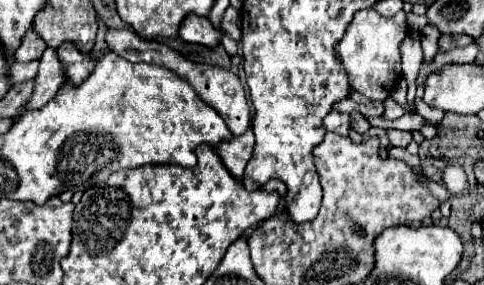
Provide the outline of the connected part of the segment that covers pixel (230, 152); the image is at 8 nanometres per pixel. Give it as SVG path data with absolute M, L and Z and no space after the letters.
M249 129L245 135L231 137L231 141L221 141L215 147L215 151L223 159L225 167L229 169L229 173L233 173L237 179L241 179L243 169L245 169L247 161L251 159L253 145L255 145L255 137L253 137L253 131Z

